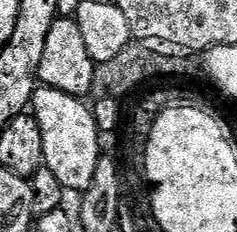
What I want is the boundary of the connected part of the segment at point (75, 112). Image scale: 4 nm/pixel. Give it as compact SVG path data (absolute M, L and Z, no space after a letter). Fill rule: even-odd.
M37 86L32 94L31 114L42 131L42 149L44 150L44 166L62 181L65 192L82 193L94 181L94 169L98 169L98 161L102 157L100 142L102 136L96 128L96 116L93 108L88 107L83 98L67 95L58 89Z

